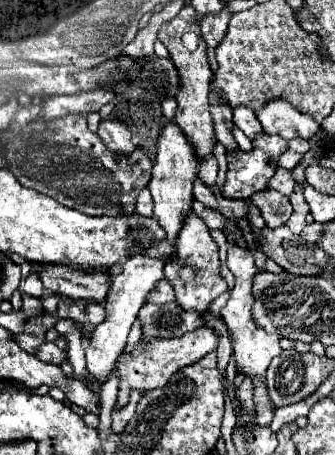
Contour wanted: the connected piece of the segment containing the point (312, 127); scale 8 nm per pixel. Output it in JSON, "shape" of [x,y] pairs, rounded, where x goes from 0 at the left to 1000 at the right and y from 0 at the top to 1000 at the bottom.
{"shape":[[[845,215],[797,224],[767,246],[767,264],[779,268],[779,277],[797,295],[833,295],[857,308],[887,303],[887,299],[928,308],[952,290],[952,273],[934,259],[922,259],[922,251],[887,246]]]}

